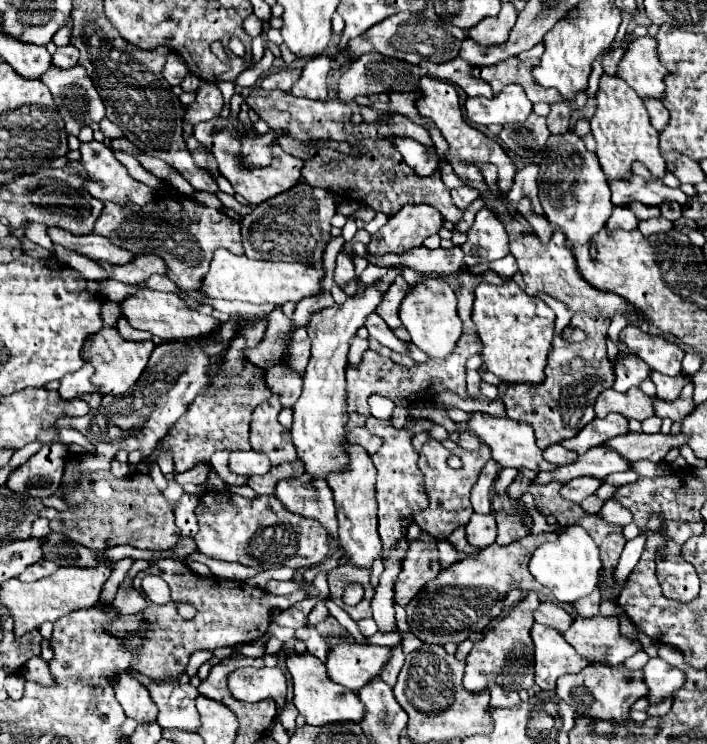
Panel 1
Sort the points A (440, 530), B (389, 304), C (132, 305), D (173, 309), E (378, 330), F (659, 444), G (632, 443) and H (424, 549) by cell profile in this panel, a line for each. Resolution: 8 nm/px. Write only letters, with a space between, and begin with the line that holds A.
A
B
C D
E
F G
H

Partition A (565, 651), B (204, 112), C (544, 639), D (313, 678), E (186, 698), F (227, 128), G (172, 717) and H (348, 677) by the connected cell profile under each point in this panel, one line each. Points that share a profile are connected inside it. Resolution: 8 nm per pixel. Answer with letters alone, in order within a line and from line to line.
A C
B
D
E G
F
H

